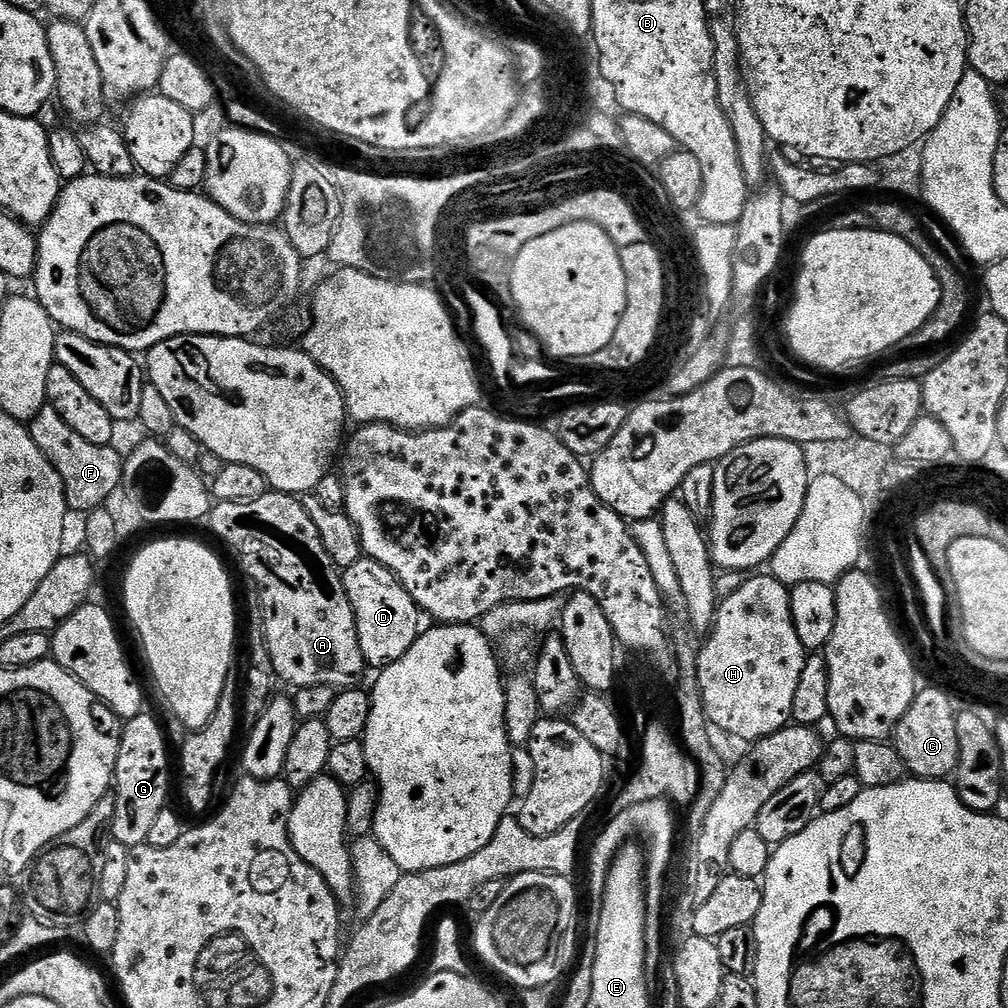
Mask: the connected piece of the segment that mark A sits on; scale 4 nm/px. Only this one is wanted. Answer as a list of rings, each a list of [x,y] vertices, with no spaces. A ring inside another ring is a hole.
[[[270,490],[266,494],[262,494],[262,498],[258,498],[254,502],[217,503],[210,513],[211,520],[213,534],[222,543],[229,544],[232,547],[232,552],[240,559],[240,564],[244,567],[245,574],[256,583],[256,588],[260,591],[260,600],[264,603],[264,625],[262,625],[262,631],[264,640],[268,643],[270,658],[274,662],[274,670],[277,677],[283,683],[285,680],[286,683],[292,684],[291,687],[293,689],[305,688],[306,686],[330,686],[337,690],[343,690],[359,685],[361,683],[360,675],[366,672],[366,665],[364,663],[364,655],[362,654],[362,646],[358,646],[358,626],[354,622],[354,610],[350,606],[350,598],[346,598],[344,577],[341,569],[337,568],[330,558],[330,554],[326,554],[326,546],[322,546],[322,538],[318,534],[318,526],[314,526],[314,522],[304,508],[303,503],[295,495]]]

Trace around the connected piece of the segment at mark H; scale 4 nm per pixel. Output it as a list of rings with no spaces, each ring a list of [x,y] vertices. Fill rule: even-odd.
[[[771,574],[755,576],[719,601],[716,619],[706,636],[708,641],[699,645],[697,658],[701,700],[709,725],[747,742],[761,740],[789,727],[794,690],[798,690],[798,678],[802,678],[806,659],[806,650],[802,642],[798,642],[798,630],[794,630],[794,618],[790,614],[789,585],[778,582]]]

